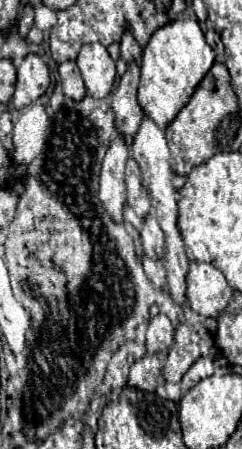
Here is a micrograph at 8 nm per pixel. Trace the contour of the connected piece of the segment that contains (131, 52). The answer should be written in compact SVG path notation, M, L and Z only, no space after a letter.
M128 29L120 37L120 57L126 63L140 59L140 47L138 47L138 43L134 41L134 37L132 37L132 33Z

